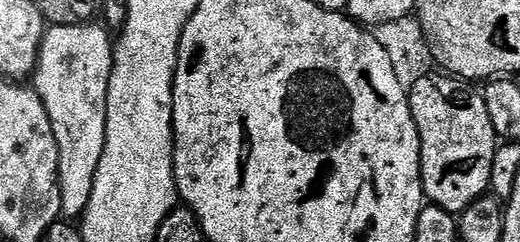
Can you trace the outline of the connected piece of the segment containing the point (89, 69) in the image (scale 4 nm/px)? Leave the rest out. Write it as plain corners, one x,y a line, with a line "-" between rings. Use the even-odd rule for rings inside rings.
96,21
70,24
68,26
49,26
45,30
44,38
40,40
40,58
38,66
34,72
34,90
40,96
41,101
46,105
46,111
50,113
50,121
54,125
54,137
58,141
58,153
60,154
60,192
62,193
63,214
83,216
88,208
90,193
94,189
94,179
98,173
98,163
102,161
104,146
106,145
106,119
108,113
108,90
110,89
110,73
112,72
112,52
114,50
113,36
108,36
108,31
104,27
99,27

